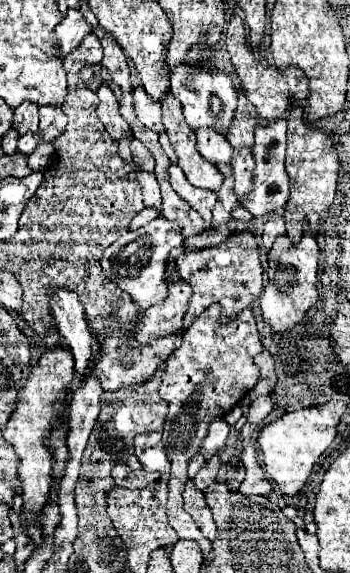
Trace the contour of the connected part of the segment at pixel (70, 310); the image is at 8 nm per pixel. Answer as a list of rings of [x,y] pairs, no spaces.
[[[50,290],[50,308],[58,322],[58,332],[62,334],[68,350],[76,362],[76,374],[86,378],[86,372],[92,364],[92,344],[94,338],[88,332],[88,324],[84,318],[84,306],[78,300],[76,292],[70,290]]]

